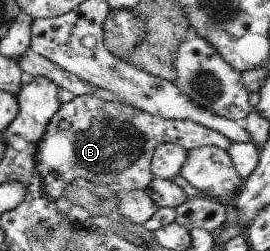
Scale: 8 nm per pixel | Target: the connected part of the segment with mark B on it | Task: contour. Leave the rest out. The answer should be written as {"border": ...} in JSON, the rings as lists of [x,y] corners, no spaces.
{"border":[[[90,93],[74,96],[72,101],[60,104],[58,111],[48,120],[44,133],[36,145],[34,165],[36,165],[36,173],[40,175],[40,181],[42,181],[42,191],[52,199],[56,200],[61,197],[64,187],[78,177],[106,185],[115,197],[120,197],[126,191],[146,189],[154,177],[150,171],[152,153],[156,146],[162,145],[162,143],[174,144],[186,151],[210,146],[227,151],[231,145],[231,141],[227,137],[211,129],[206,129],[203,125],[192,123],[188,119],[178,121],[154,117],[154,115],[148,115],[145,111],[140,111],[129,104],[103,101]]]}

